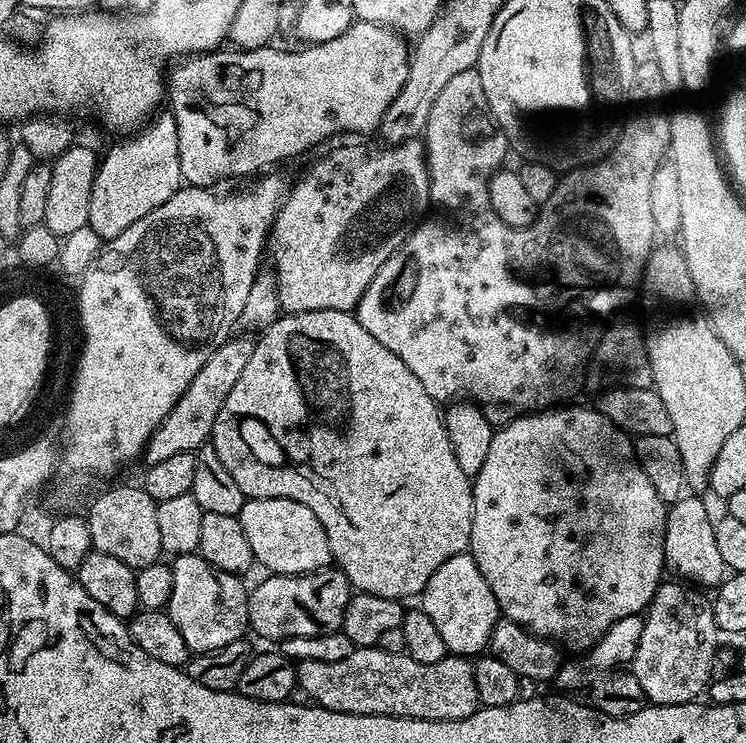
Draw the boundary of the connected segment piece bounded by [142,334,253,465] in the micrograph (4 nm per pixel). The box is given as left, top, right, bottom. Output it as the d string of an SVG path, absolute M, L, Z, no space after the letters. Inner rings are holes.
M236 334L218 350L214 350L214 354L210 354L206 366L202 366L202 370L198 370L198 374L194 378L194 382L190 382L186 394L182 394L182 398L178 398L178 402L170 410L170 414L161 422L159 430L149 438L142 453L145 465L162 462L165 458L171 458L179 452L195 452L211 437L214 418L218 418L218 410L222 410L222 402L226 402L226 394L230 394L230 390L234 390L234 382L238 382L239 376L242 375L242 366L246 366L246 362L250 362L252 345L251 339L247 340L246 337Z

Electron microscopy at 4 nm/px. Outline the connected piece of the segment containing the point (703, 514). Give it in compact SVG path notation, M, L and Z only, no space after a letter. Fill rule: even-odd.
M685 495L668 509L664 563L671 573L676 572L680 575L677 577L689 583L702 588L716 588L724 582L728 569L716 545L713 517L710 518L705 504L694 496L697 495Z

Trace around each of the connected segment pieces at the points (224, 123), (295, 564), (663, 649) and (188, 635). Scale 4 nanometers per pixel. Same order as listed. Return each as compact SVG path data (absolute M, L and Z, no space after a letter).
M356 20L345 32L338 34L336 38L330 38L330 42L300 46L297 52L279 52L276 46L224 51L201 52L179 57L166 72L166 104L178 130L180 179L185 185L194 188L211 189L219 180L224 180L227 176L248 176L251 172L263 173L265 170L271 169L268 168L271 164L280 164L283 160L290 159L291 156L300 156L307 148L312 148L315 144L320 144L323 140L338 135L339 132L375 133L380 127L380 122L386 114L390 102L394 102L394 98L398 98L398 90L402 90L402 82L406 82L410 44L401 33L395 32L393 28L365 20Z
M290 498L245 499L239 518L242 531L250 542L250 550L254 550L255 563L268 568L264 570L269 573L301 576L333 563L330 542L326 538L326 530L322 530L322 522L318 522L314 510L310 510L310 506L302 506L302 502L294 502Z
M684 582L661 583L646 609L642 639L634 654L630 671L654 704L691 704L705 695L714 679L716 636L712 601L703 591Z
M199 554L178 556L171 561L174 588L170 590L168 616L178 626L189 653L222 650L230 642L245 639L248 627L249 589L235 572L218 570Z

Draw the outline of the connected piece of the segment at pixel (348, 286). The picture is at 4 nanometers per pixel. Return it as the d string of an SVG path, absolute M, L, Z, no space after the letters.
M413 138L380 147L384 148L357 160L354 149L336 148L329 156L314 161L297 178L296 185L287 189L266 241L266 252L272 255L271 267L276 277L277 302L285 313L310 310L352 312L374 274L382 270L382 262L399 248L414 221L425 215L430 201L428 162L423 143Z

